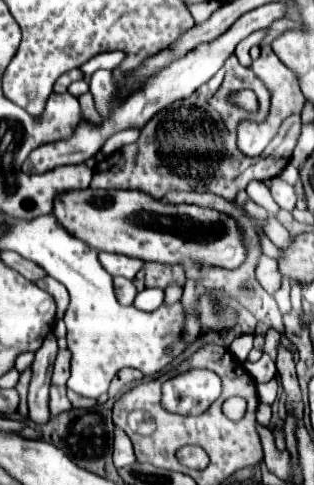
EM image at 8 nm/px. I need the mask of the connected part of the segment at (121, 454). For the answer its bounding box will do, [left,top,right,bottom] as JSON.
[113,429,135,469]

